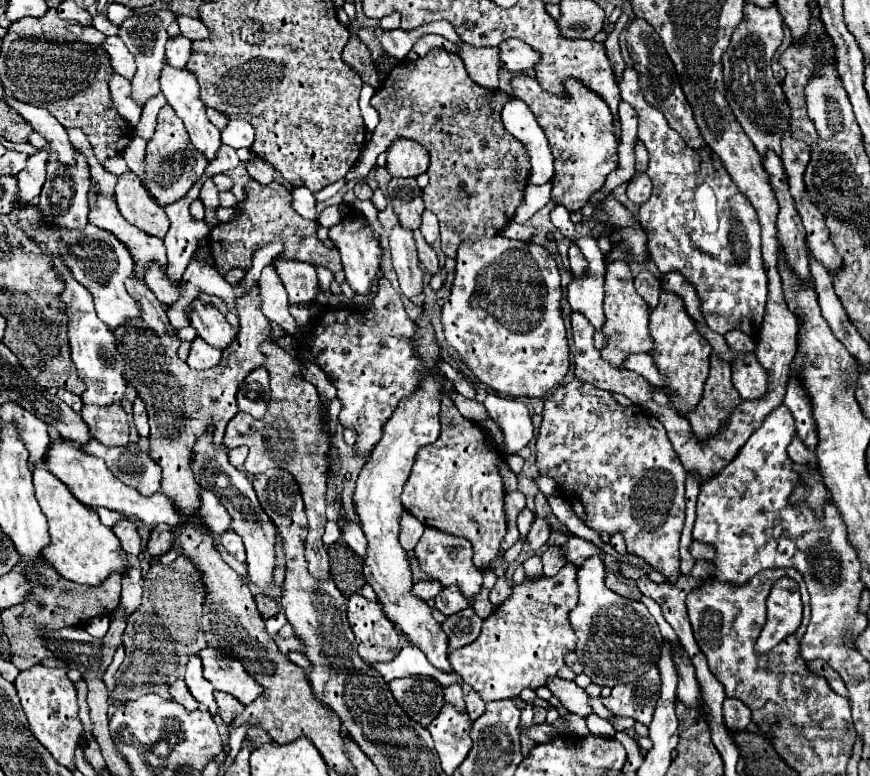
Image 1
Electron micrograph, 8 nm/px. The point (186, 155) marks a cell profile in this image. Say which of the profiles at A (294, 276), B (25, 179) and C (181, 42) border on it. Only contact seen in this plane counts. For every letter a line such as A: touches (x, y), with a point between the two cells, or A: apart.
A: apart
B: apart
C: apart

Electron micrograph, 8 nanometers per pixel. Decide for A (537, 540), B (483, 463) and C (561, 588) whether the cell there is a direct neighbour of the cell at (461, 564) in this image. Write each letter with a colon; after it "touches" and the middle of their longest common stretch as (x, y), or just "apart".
A: apart
B: touches (462, 537)
C: apart

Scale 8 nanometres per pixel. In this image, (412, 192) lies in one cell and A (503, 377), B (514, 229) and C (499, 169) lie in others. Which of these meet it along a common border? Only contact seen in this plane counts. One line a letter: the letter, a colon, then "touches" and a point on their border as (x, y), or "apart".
A: apart
B: apart
C: touches (422, 199)

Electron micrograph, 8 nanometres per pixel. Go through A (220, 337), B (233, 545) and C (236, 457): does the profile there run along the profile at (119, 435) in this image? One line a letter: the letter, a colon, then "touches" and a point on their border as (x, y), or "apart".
A: apart
B: apart
C: apart

